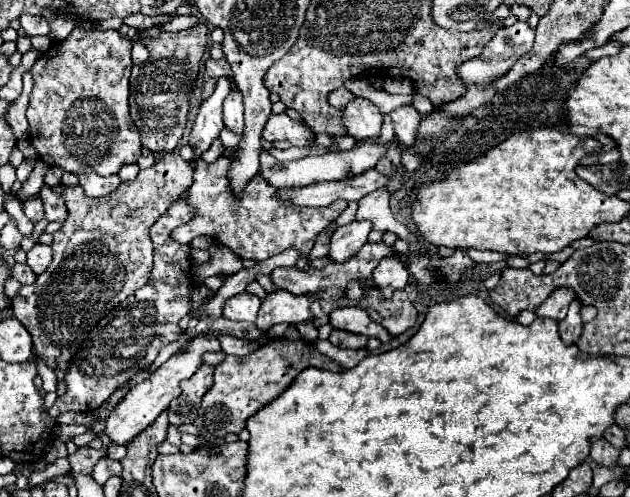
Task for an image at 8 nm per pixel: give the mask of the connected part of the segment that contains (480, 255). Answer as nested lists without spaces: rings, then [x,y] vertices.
[[[463,248],[463,252],[469,254],[469,258],[473,258],[473,262],[501,262],[507,256],[507,254],[485,252],[485,250],[477,250],[477,248]]]

